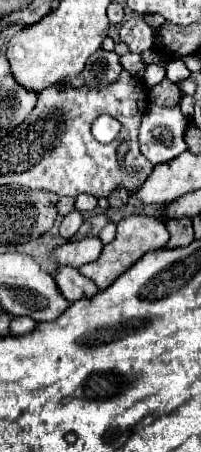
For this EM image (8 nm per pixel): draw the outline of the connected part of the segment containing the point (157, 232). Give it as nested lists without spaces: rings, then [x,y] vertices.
[[[130,214],[126,218],[120,220],[118,224],[118,234],[116,234],[116,240],[106,244],[98,262],[92,262],[92,264],[86,264],[80,268],[80,274],[84,274],[86,278],[90,278],[100,290],[102,288],[108,288],[120,274],[124,274],[136,260],[140,260],[146,252],[152,252],[152,250],[158,250],[158,248],[164,248],[166,242],[168,242],[168,230],[166,230],[166,224],[156,218],[156,216],[146,216],[146,214]]]

